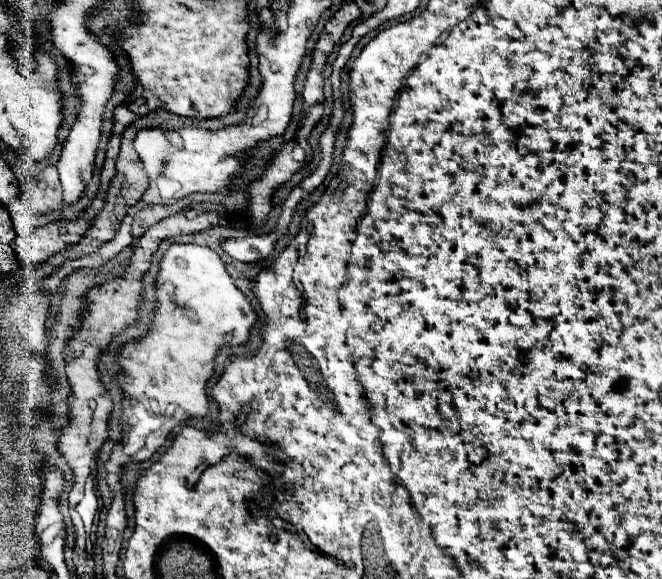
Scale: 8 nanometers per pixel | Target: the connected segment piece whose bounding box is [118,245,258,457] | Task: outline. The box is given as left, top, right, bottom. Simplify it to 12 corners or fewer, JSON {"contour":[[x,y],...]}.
{"contour":[[172,245],[124,395],[176,425],[208,415],[222,345],[258,319],[210,247]]}

